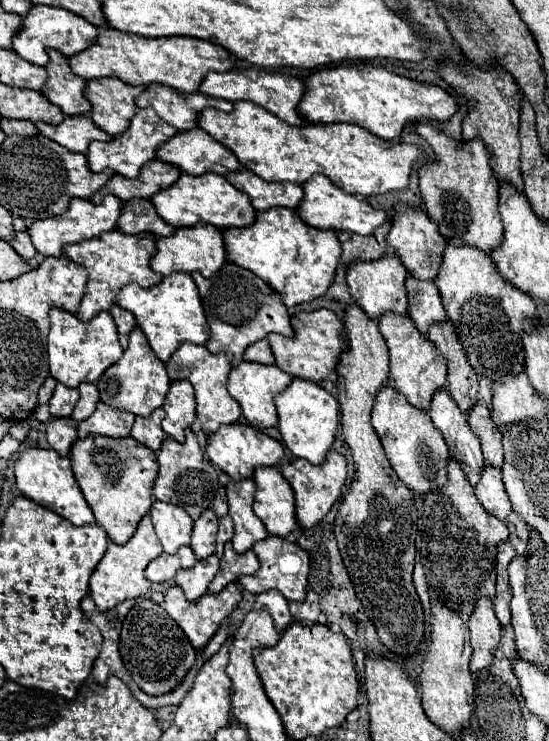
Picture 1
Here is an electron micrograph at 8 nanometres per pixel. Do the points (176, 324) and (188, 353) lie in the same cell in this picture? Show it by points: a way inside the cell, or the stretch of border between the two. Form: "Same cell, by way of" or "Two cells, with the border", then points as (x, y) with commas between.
Two cells, with the border (166, 363), (171, 359), (171, 356), (179, 349), (179, 346), (183, 342), (205, 345)

